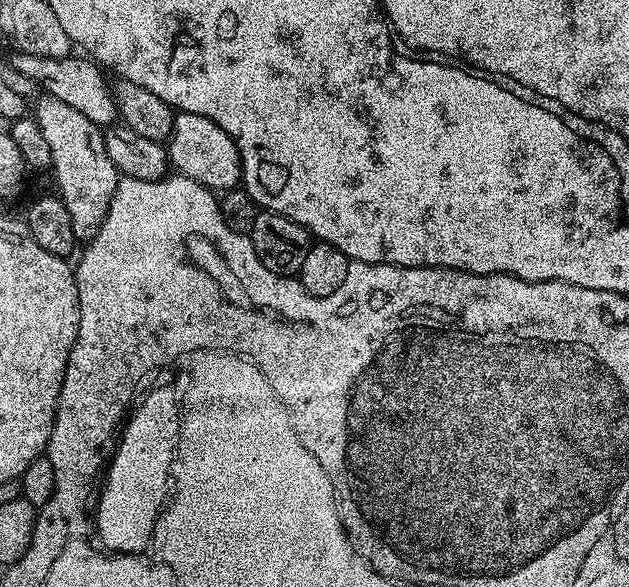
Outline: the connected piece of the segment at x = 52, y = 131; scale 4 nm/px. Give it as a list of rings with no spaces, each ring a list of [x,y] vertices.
[[[47,95],[38,97],[35,98],[34,116],[38,127],[42,127],[46,143],[50,143],[51,172],[56,173],[58,196],[66,203],[66,211],[70,211],[77,238],[87,238],[106,219],[118,180],[116,168],[110,163],[110,155],[106,155],[101,126],[86,119],[82,111],[74,111],[74,107],[62,103],[62,99]]]

